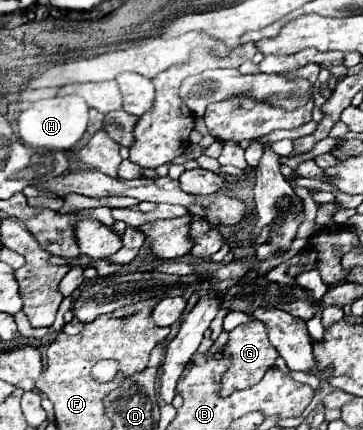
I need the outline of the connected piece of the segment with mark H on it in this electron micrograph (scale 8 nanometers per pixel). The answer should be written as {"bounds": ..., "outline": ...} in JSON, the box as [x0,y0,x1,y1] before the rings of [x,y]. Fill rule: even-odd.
{"bounds":[17,96,89,150],"outline":[[[57,96],[51,100],[39,100],[31,104],[25,112],[21,112],[17,120],[17,136],[29,148],[45,148],[45,150],[71,150],[87,128],[89,106],[81,96]]]}

